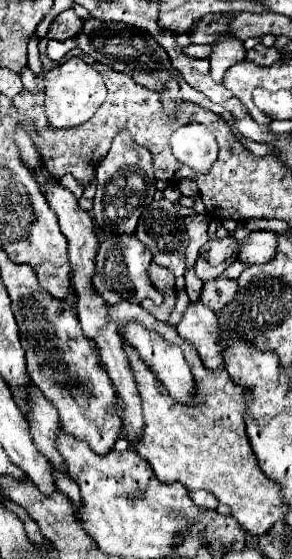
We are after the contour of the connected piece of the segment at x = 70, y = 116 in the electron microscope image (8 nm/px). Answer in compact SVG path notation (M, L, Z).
M70 58L44 74L44 94L48 122L54 128L72 128L94 116L106 98L106 86L102 76L90 64L86 64L82 58Z

